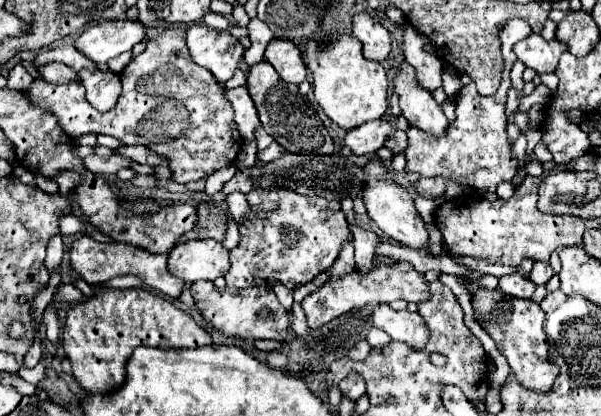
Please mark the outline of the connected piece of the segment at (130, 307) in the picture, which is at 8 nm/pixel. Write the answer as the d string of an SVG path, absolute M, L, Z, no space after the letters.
M96 287L94 295L82 303L76 303L66 317L64 325L64 351L72 363L72 375L88 393L108 393L124 381L124 363L132 355L132 349L138 345L150 347L202 347L210 345L212 337L196 325L196 321L178 309L172 301L154 295L146 289L112 289L112 287Z

